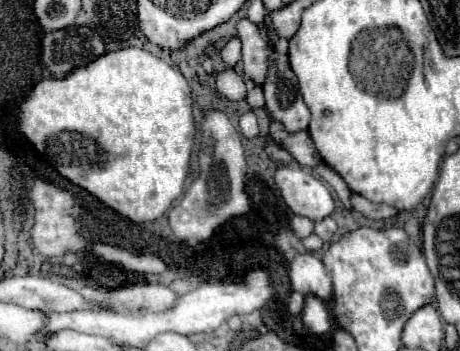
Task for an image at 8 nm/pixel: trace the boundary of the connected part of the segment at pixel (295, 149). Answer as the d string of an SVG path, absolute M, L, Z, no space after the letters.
M271 118L269 136L275 142L279 142L281 148L287 150L301 166L317 168L319 164L325 164L323 158L319 156L319 152L315 150L315 142L307 130L297 130L295 134L287 134L287 130L283 130L283 126L279 126L279 122L275 122Z

